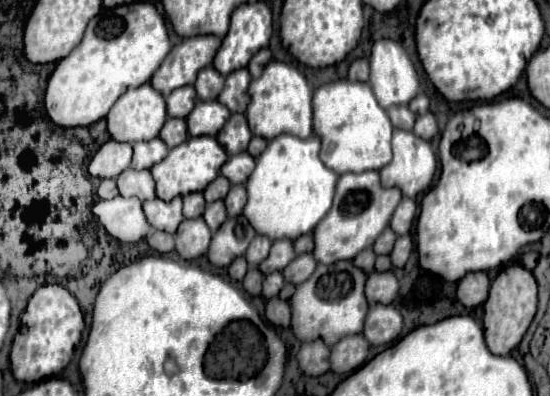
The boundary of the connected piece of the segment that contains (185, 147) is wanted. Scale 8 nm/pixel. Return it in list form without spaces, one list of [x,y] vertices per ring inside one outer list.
[[[189,137],[183,145],[177,145],[169,151],[169,155],[151,167],[151,175],[157,183],[157,197],[163,201],[171,201],[177,195],[189,195],[203,191],[221,171],[227,161],[225,149],[219,145],[215,137]]]

